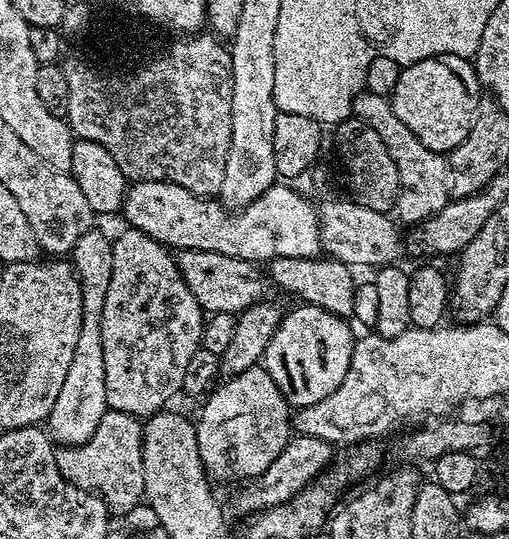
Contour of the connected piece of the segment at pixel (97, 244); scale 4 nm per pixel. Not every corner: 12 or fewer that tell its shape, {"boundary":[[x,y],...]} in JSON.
{"boundary":[[82,233],[70,262],[82,329],[46,427],[77,447],[109,410],[102,309],[112,239]]}

